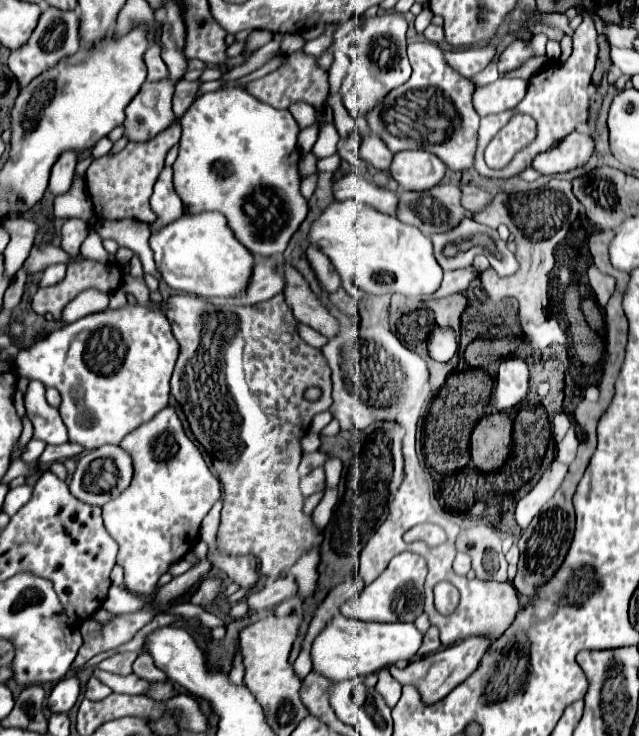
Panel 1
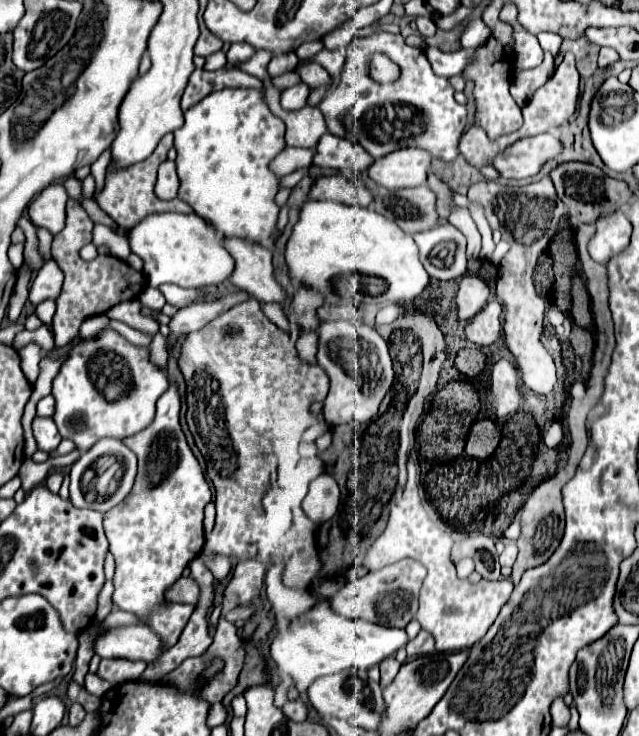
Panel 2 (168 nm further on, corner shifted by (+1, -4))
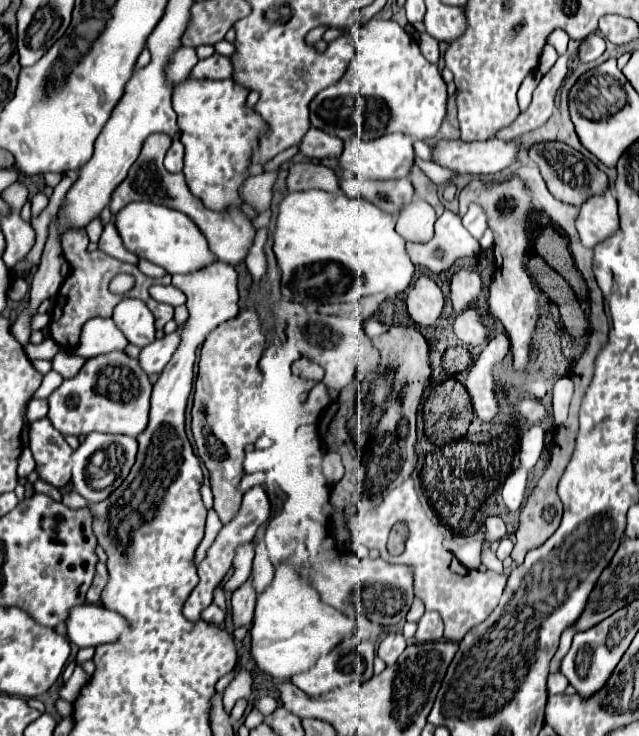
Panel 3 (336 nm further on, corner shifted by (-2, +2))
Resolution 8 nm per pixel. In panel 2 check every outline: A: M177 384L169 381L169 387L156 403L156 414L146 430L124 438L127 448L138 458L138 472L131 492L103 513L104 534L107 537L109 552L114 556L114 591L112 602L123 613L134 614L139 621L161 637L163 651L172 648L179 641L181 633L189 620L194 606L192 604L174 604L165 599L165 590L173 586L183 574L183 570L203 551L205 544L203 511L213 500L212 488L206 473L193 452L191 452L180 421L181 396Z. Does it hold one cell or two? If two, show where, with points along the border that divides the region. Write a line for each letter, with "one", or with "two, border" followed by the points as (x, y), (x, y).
A: one

